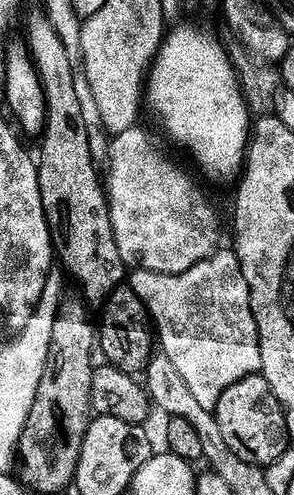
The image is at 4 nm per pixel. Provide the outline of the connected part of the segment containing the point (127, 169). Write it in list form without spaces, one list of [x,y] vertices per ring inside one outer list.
[[[142,128],[117,132],[108,142],[106,195],[114,234],[129,265],[136,264],[132,266],[146,272],[182,274],[198,266],[198,262],[208,260],[221,247],[220,216],[211,198],[200,189],[199,182],[182,165],[175,164],[171,154]]]

